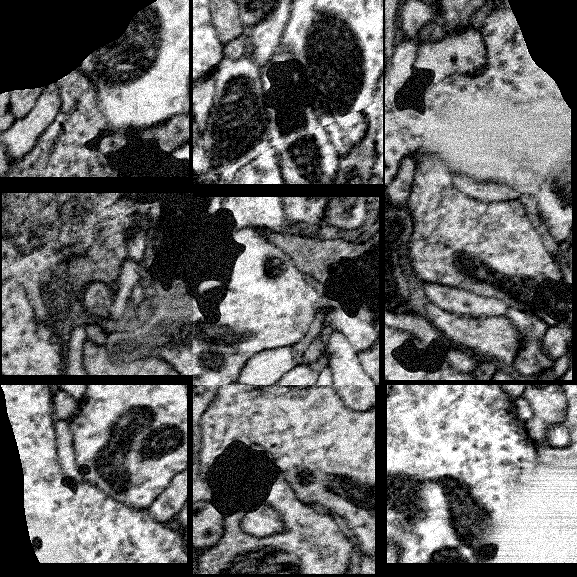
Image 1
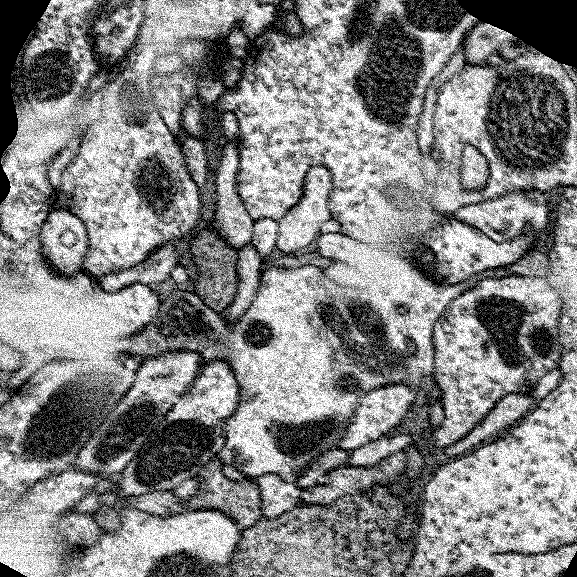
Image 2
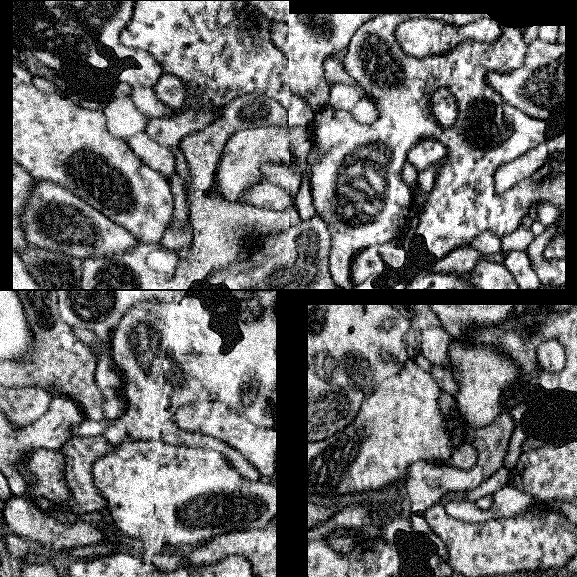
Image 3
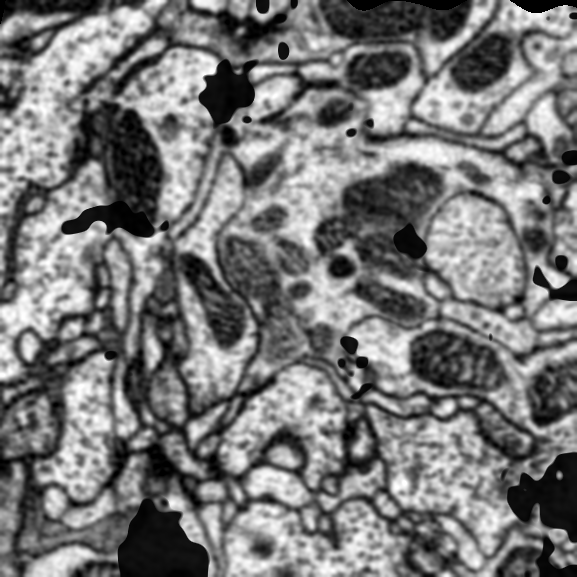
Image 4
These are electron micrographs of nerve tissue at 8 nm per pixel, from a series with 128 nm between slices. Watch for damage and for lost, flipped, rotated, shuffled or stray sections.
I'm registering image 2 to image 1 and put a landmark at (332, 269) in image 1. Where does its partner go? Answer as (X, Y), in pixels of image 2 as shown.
(230, 286)

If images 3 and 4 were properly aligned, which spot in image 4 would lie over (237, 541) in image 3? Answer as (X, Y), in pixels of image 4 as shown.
(104, 188)

